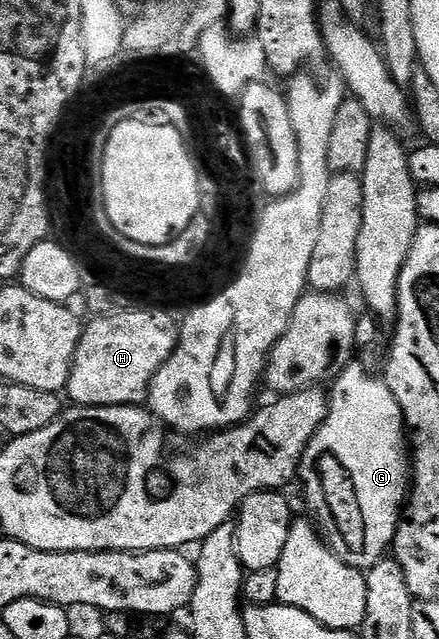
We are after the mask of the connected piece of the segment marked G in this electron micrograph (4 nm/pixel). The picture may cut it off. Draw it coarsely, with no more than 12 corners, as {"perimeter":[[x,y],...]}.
{"perimeter":[[358,362],[301,456],[342,565],[386,559],[411,487],[399,402]]}

